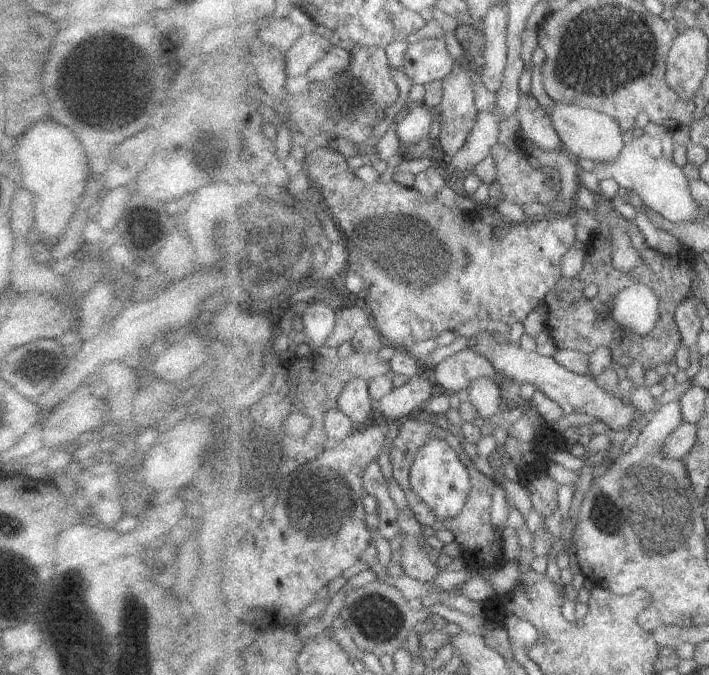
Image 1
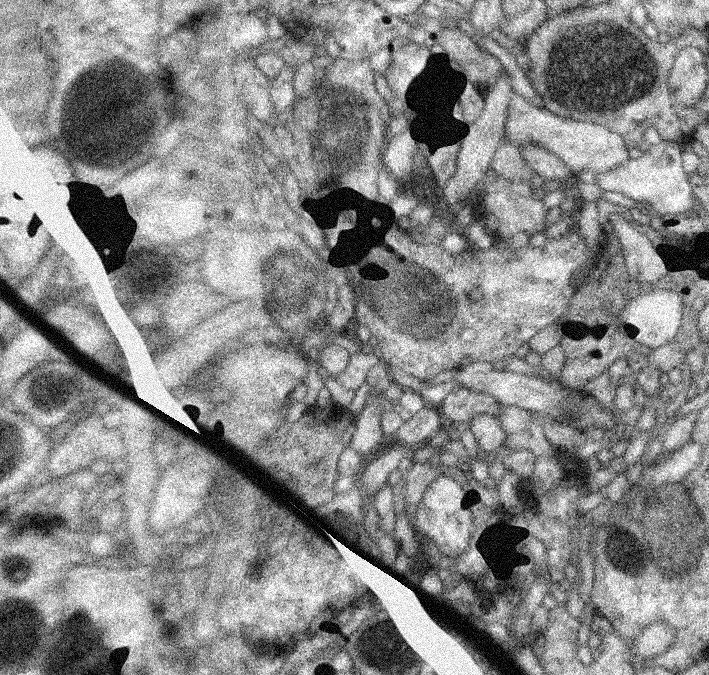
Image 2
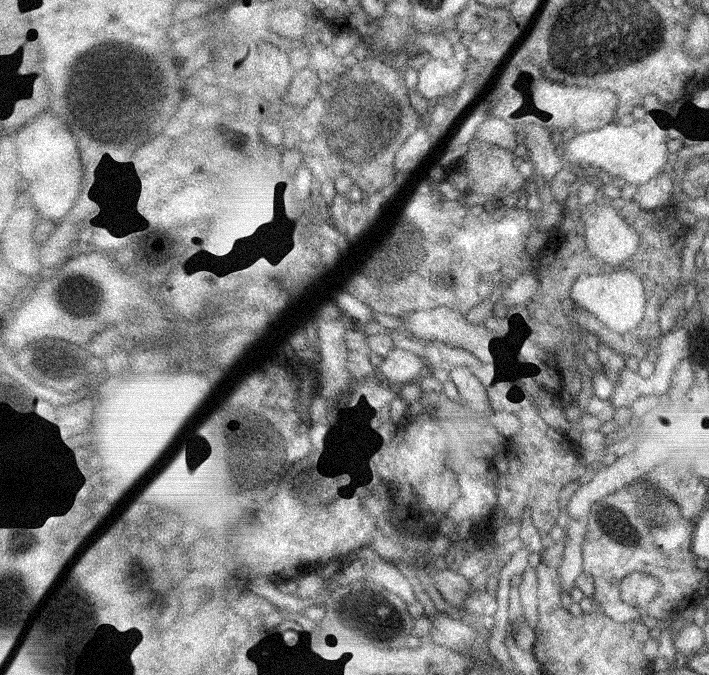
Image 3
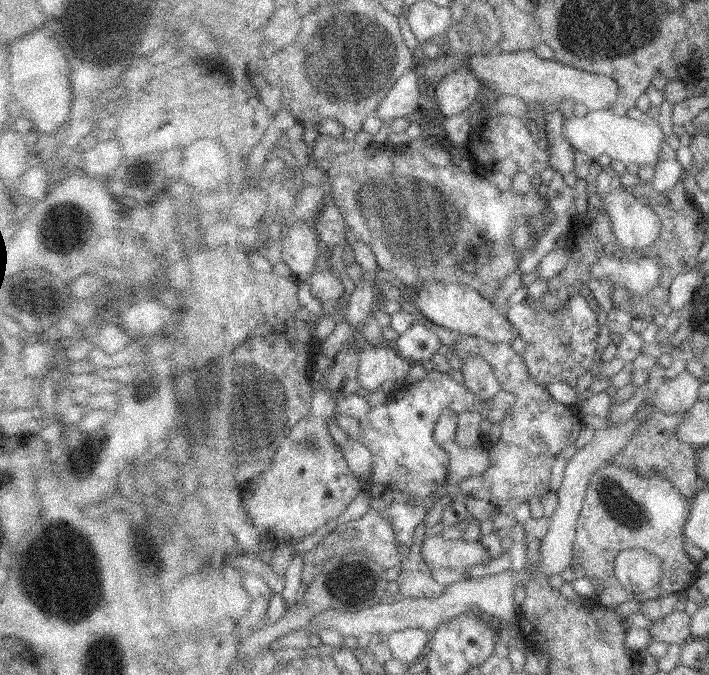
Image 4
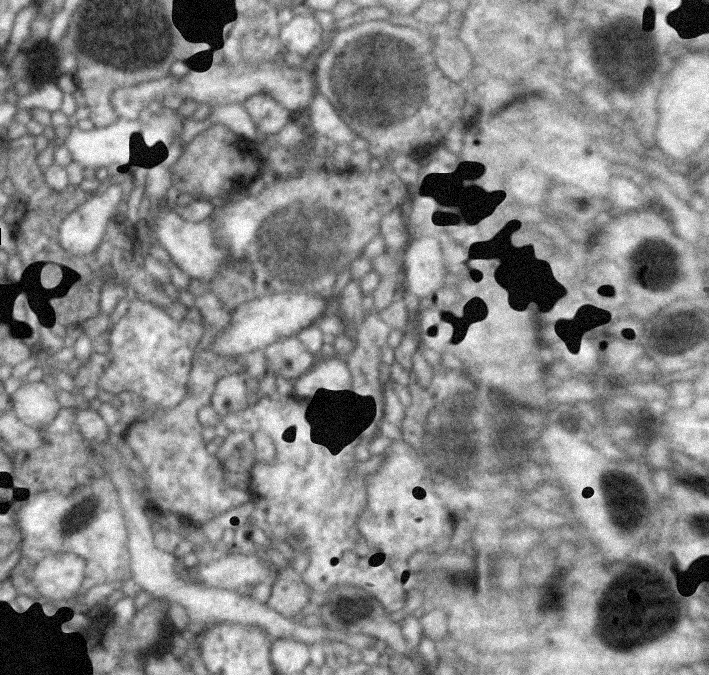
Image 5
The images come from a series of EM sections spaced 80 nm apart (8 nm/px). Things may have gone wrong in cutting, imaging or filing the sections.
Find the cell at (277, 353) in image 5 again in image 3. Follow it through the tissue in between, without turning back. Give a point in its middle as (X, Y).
(402, 368)

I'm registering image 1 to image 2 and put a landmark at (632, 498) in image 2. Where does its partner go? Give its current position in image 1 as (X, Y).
(621, 472)

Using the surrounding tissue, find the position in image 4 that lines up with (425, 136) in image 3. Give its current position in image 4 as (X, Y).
(418, 78)

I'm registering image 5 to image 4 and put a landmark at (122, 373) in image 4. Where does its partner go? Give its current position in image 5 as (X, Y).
(588, 406)

